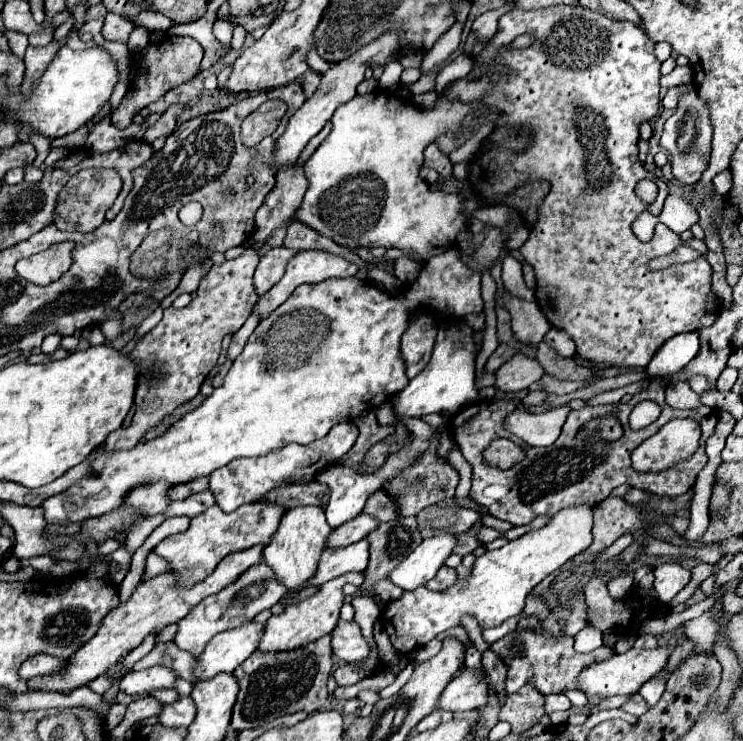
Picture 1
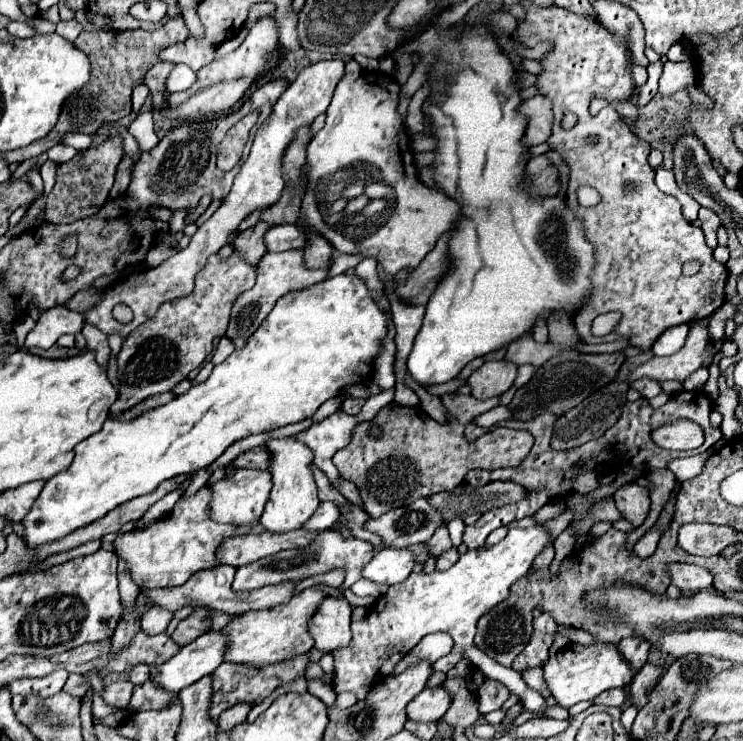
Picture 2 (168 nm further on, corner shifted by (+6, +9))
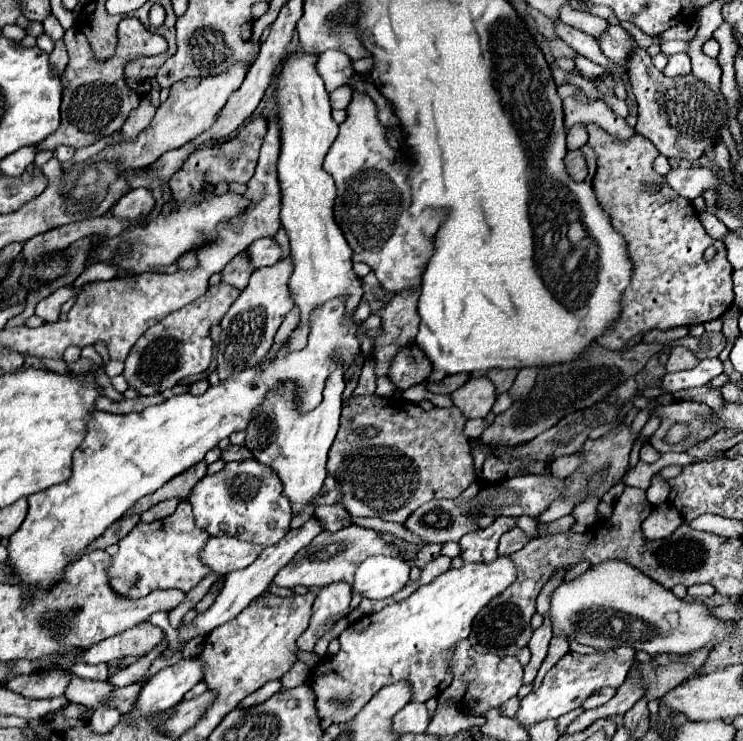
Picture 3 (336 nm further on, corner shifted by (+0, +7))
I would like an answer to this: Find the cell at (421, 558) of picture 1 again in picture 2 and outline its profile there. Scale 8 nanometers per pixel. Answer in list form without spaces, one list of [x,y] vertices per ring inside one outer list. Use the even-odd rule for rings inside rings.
[[[384,548],[374,554],[374,558],[364,566],[362,576],[372,582],[382,584],[400,584],[404,582],[416,564],[416,556],[408,548]]]

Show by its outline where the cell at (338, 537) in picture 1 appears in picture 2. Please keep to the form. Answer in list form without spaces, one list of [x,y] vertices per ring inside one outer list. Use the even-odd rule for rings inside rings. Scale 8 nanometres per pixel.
[[[298,528],[286,534],[270,534],[270,532],[262,532],[262,534],[246,534],[246,536],[236,536],[236,538],[228,538],[220,544],[220,548],[216,550],[216,558],[222,564],[232,564],[232,566],[244,566],[250,564],[254,560],[260,560],[264,556],[276,554],[280,550],[288,550],[288,548],[302,548],[308,546],[310,542],[314,542],[314,538],[318,538],[320,532],[314,530],[306,530],[306,528]]]

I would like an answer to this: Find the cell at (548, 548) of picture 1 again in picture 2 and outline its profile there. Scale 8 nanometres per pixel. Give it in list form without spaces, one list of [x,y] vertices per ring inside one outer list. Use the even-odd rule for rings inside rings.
[[[530,526],[530,528],[514,528],[506,534],[506,538],[494,546],[482,546],[478,550],[468,550],[460,556],[460,560],[440,572],[434,570],[432,574],[410,574],[406,582],[394,584],[388,588],[384,596],[370,608],[368,618],[364,622],[352,622],[352,644],[340,650],[334,650],[334,672],[336,684],[334,692],[352,690],[356,692],[358,701],[364,700],[380,676],[392,674],[394,666],[430,632],[450,632],[454,640],[454,650],[436,660],[434,670],[448,672],[456,666],[458,660],[468,658],[474,666],[478,666],[488,678],[500,680],[510,688],[510,692],[518,694],[520,702],[528,712],[536,716],[546,714],[546,700],[532,690],[518,672],[512,668],[504,668],[502,664],[494,662],[490,656],[482,654],[474,644],[472,638],[476,634],[478,618],[490,612],[498,602],[504,602],[510,596],[510,586],[528,574],[532,568],[534,558],[552,542],[552,536],[546,526]]]

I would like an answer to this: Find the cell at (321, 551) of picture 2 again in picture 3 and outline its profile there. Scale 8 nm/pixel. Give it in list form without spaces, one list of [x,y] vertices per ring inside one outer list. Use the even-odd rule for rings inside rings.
[[[346,526],[338,532],[320,532],[320,536],[316,536],[316,540],[312,540],[312,544],[304,546],[294,560],[282,568],[276,578],[274,584],[282,586],[282,588],[292,588],[292,586],[328,586],[332,582],[344,580],[344,582],[352,582],[354,578],[354,570],[368,558],[368,556],[376,556],[376,554],[384,554],[384,556],[402,556],[404,546],[396,546],[386,542],[380,532],[370,530],[370,528],[360,528],[360,526]]]

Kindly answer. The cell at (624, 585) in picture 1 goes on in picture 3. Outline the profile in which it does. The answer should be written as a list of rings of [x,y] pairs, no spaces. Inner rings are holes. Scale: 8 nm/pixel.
[[[654,476],[650,488],[646,490],[648,502],[654,506],[658,506],[668,500],[668,494],[670,494],[670,486],[668,486],[668,482],[662,480],[660,476]]]

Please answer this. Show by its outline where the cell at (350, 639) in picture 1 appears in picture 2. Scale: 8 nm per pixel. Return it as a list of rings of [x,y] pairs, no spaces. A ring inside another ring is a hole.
[[[324,598],[318,612],[310,620],[310,634],[314,636],[314,648],[320,652],[334,652],[342,646],[350,646],[350,604],[346,598]]]

